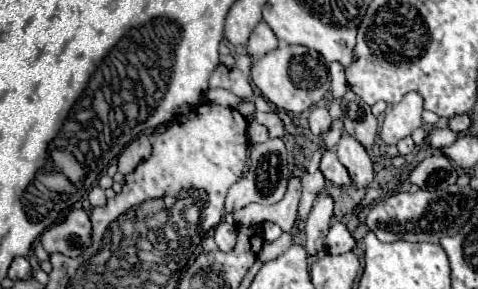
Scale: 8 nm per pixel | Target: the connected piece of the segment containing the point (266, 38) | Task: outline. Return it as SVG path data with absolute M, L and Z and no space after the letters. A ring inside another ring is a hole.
M259 22L257 28L253 30L249 42L247 42L247 52L251 58L261 58L267 52L277 48L277 36L273 34L273 30L269 28L267 22Z

